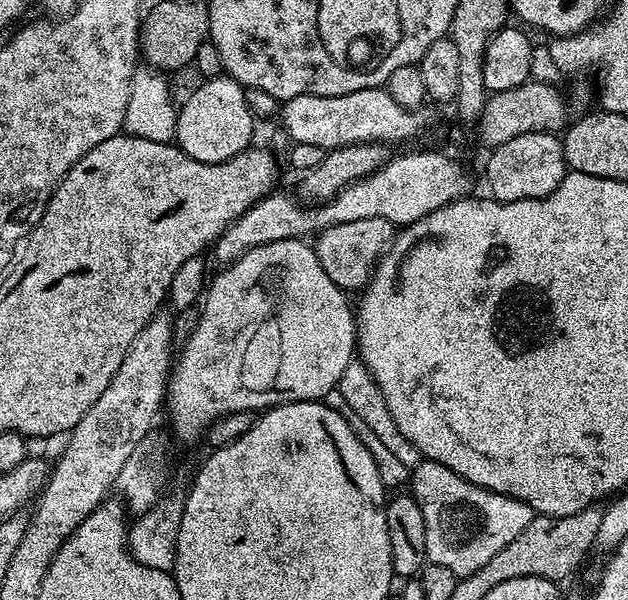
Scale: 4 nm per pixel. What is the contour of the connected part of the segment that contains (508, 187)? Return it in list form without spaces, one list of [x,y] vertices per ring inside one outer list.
[[[553,131],[520,134],[489,155],[486,184],[490,187],[489,195],[496,200],[542,200],[560,186],[568,171],[561,139]]]

